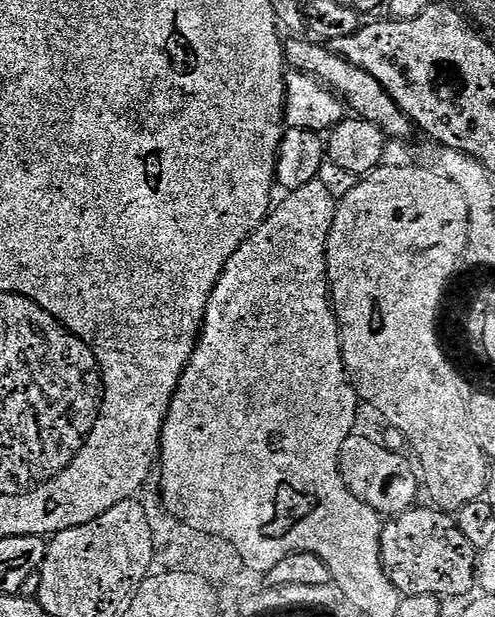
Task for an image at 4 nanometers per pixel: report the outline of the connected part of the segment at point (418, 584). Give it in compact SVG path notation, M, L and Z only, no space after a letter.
M412 508L404 514L392 517L388 521L391 523L388 526L386 523L379 531L379 559L383 562L386 578L403 598L433 596L446 600L446 598L459 598L467 593L470 595L476 589L476 553L469 548L465 536L461 534L456 523L446 513L434 508L419 509Z

